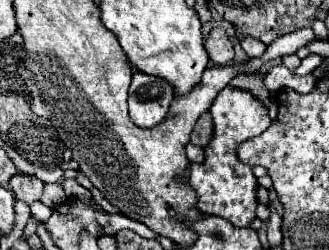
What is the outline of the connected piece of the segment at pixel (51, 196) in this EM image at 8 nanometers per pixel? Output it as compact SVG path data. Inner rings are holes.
M45 184L42 195L42 203L49 208L55 208L65 202L67 198L64 196L61 184Z

